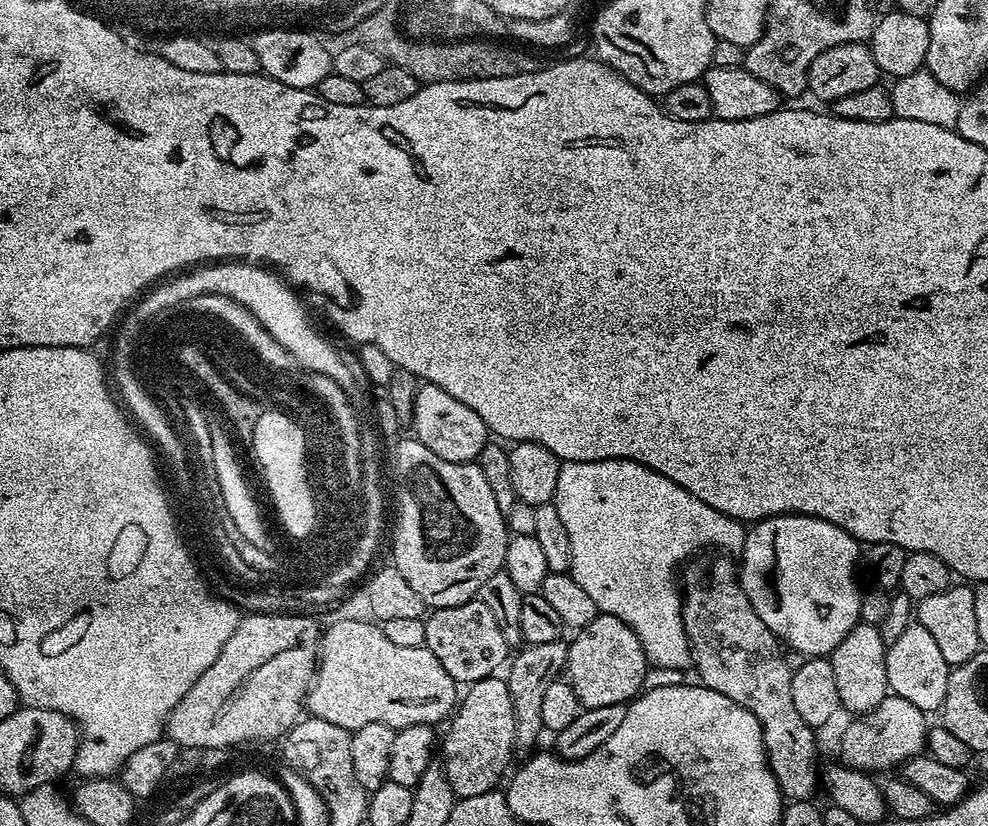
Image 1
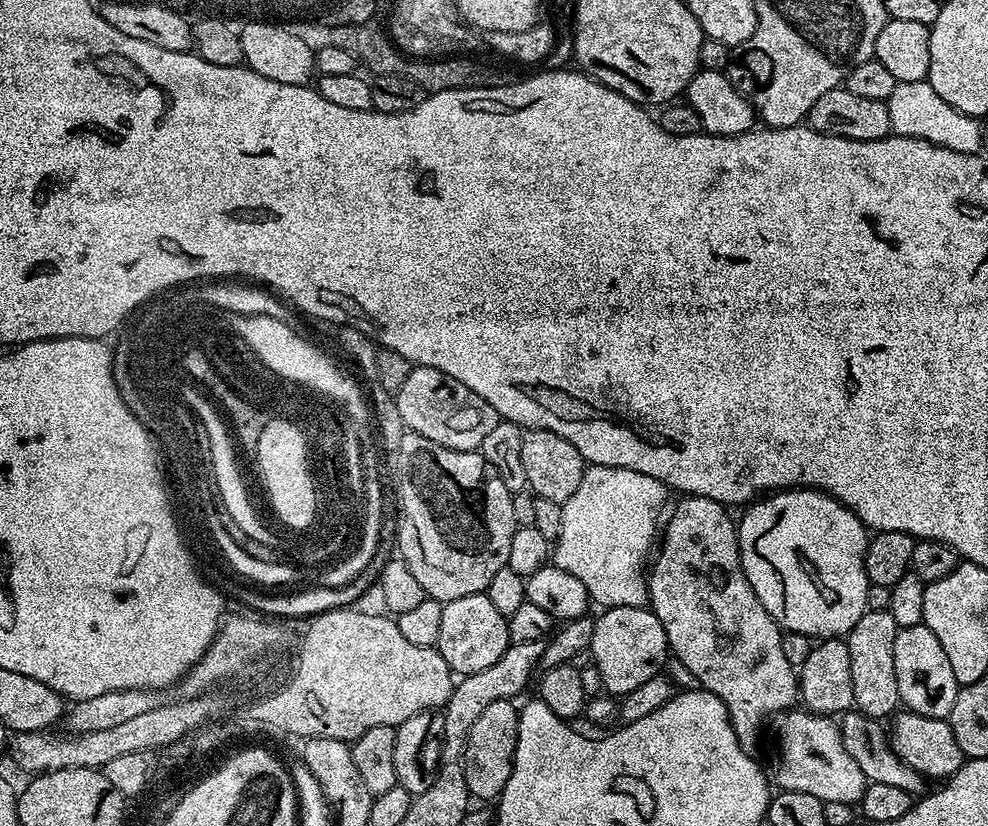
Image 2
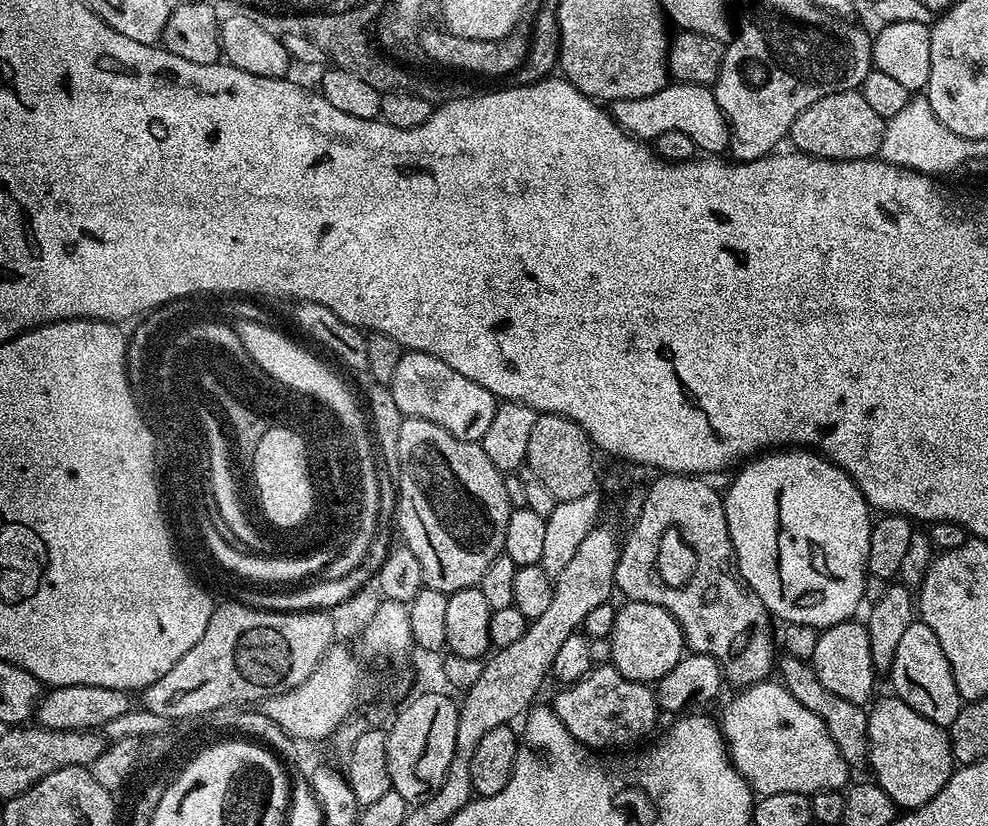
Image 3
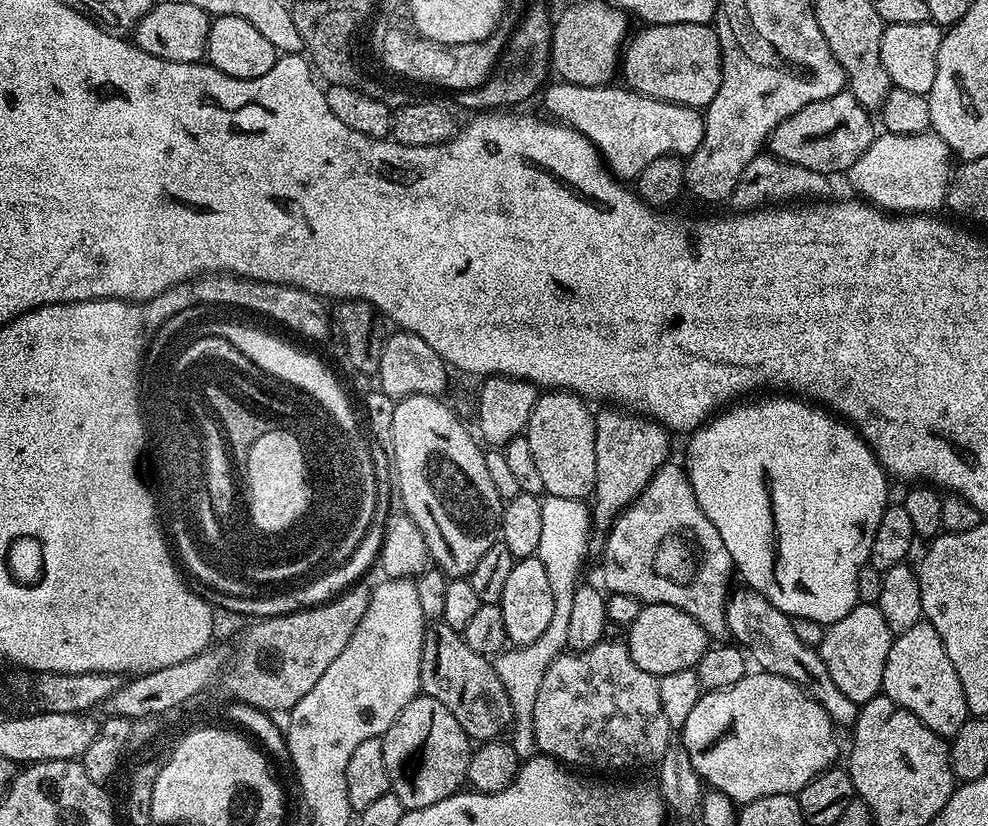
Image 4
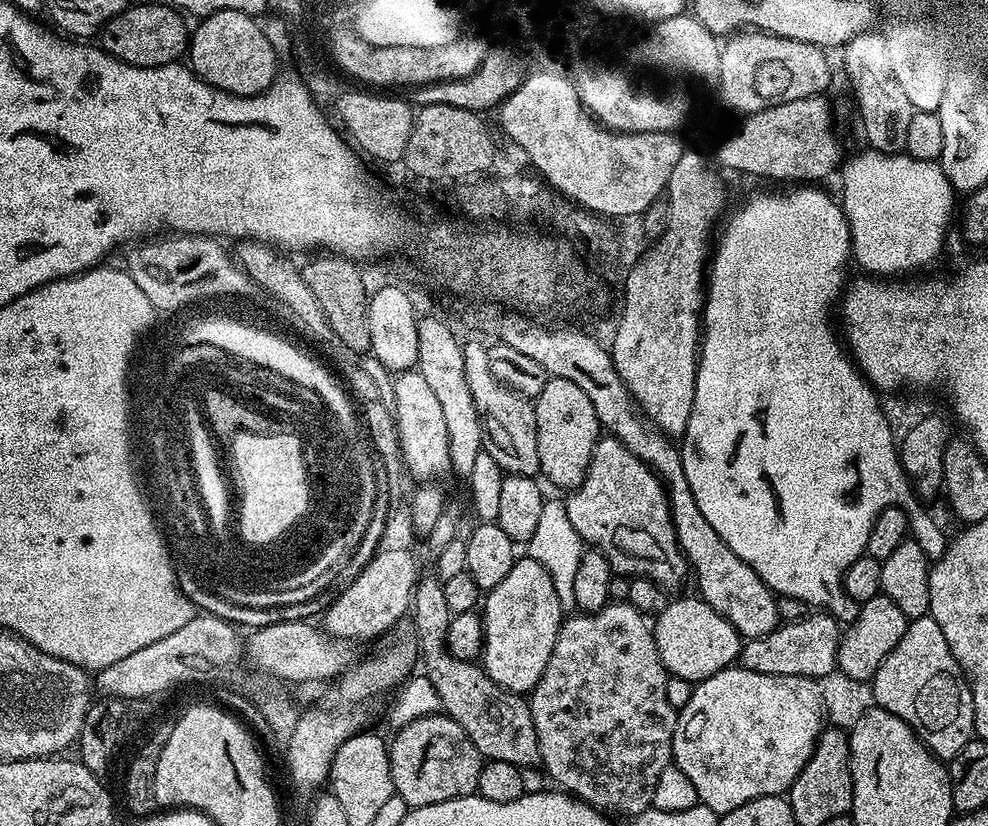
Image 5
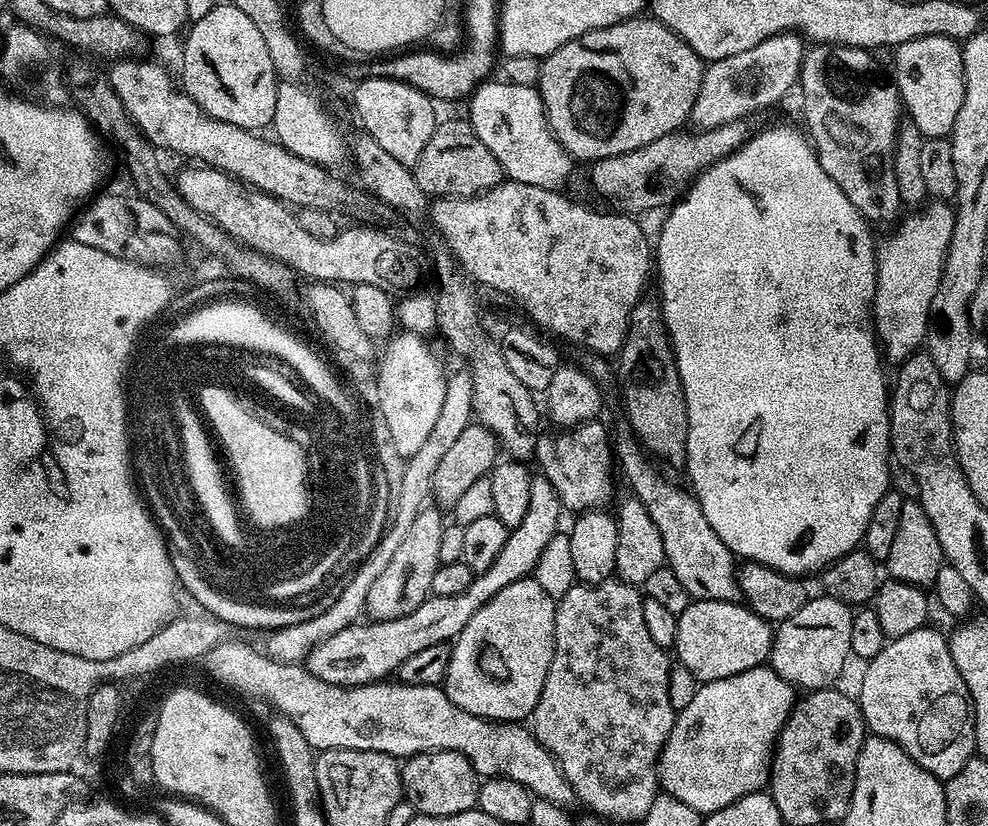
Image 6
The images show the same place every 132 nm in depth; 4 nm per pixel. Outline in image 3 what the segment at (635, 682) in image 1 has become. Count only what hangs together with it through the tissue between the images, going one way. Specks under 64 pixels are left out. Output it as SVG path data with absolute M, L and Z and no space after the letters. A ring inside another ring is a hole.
M629 600L617 607L611 644L612 667L618 670L618 674L639 684L651 685L670 674L676 662L686 655L684 635L676 619L666 610L662 610L662 606L637 600Z

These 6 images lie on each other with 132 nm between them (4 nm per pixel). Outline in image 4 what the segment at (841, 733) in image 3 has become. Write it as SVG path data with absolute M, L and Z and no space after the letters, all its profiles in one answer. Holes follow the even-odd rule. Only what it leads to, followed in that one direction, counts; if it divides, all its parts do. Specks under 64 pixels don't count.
M740 586L737 592L735 589L729 595L726 622L728 623L728 636L751 657L754 664L754 659L756 659L757 669L794 682L807 696L814 698L814 702L818 702L818 706L822 706L826 714L830 714L833 725L851 726L855 724L857 704L850 702L850 698L846 698L846 694L838 690L834 678L830 678L830 670L826 670L826 662L822 662L819 651L806 646L806 642L800 641L798 634L794 634L792 617L778 610L774 602L770 602L753 588Z

